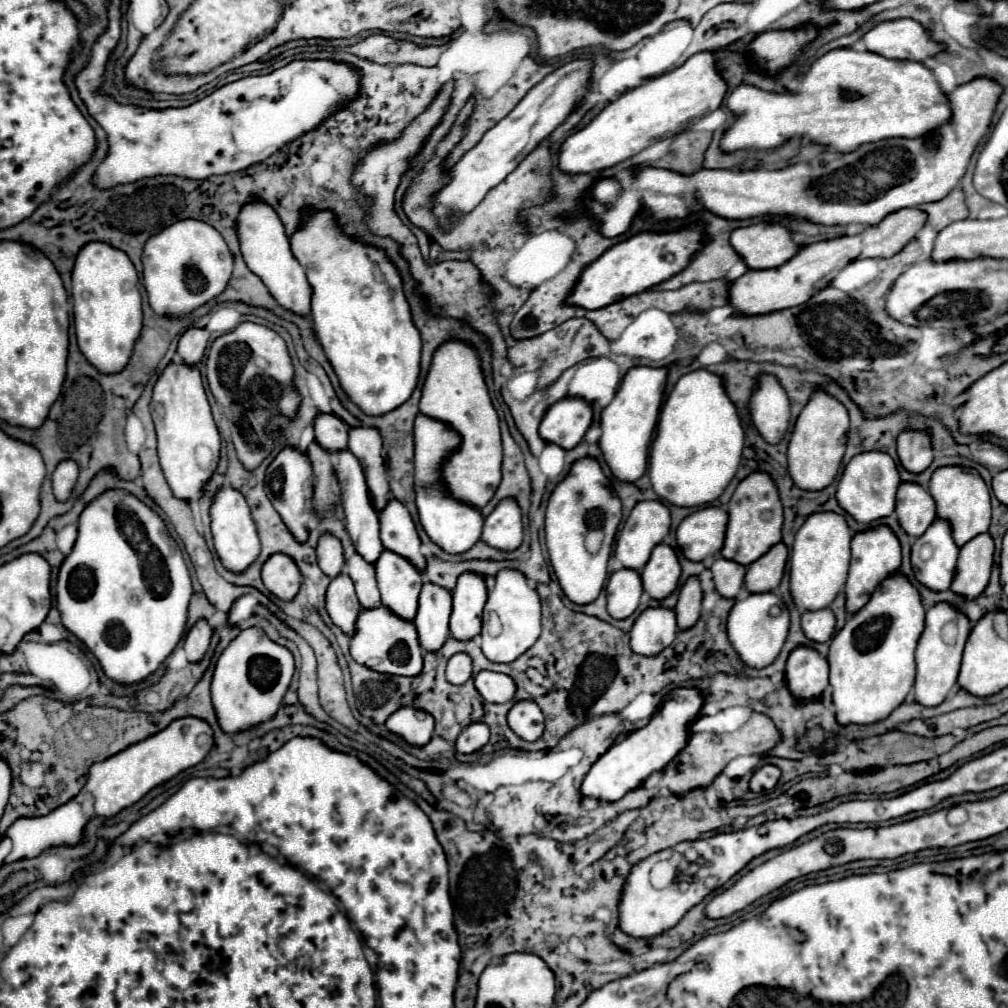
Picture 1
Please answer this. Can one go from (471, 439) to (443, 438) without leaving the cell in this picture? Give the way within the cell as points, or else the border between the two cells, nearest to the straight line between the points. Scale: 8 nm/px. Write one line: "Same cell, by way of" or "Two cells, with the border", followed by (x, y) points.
Two cells, with the border (420, 412), (445, 422), (454, 430), (457, 430), (458, 434), (462, 437), (461, 448), (458, 448), (444, 462), (442, 478)

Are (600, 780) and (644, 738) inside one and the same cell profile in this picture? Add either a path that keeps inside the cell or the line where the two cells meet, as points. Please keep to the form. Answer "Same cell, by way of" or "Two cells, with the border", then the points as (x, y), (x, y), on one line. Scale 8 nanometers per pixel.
Same cell, by way of (624, 763)

